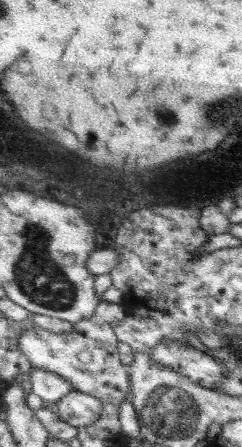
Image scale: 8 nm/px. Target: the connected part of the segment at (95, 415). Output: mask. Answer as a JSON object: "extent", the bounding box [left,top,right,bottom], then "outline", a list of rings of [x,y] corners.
{"extent":[57,390,103,429],"outline":[[[72,390],[57,404],[59,417],[78,429],[95,423],[102,414],[103,406],[94,395]]]}

